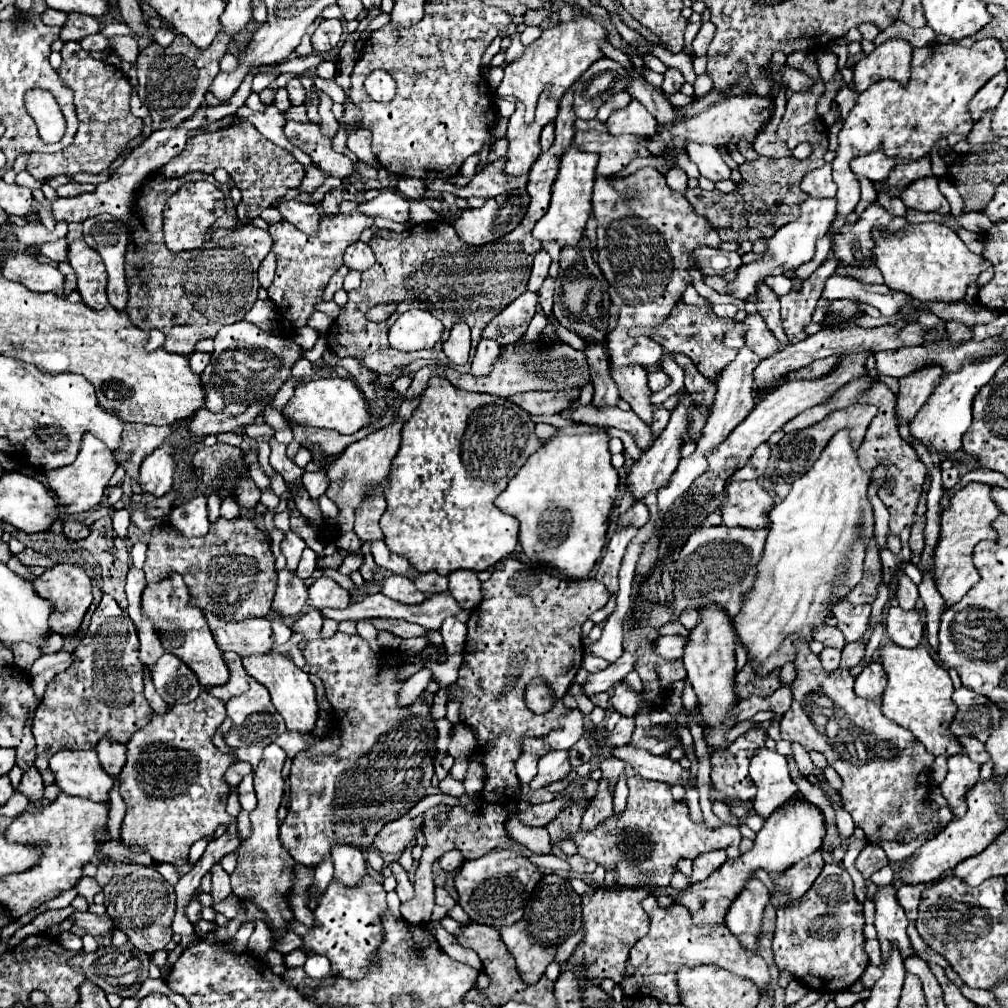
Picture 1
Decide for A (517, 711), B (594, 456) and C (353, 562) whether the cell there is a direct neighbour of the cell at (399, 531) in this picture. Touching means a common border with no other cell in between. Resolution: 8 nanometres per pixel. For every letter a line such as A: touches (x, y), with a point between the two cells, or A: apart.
A: touches (500, 561)
B: touches (506, 487)
C: apart

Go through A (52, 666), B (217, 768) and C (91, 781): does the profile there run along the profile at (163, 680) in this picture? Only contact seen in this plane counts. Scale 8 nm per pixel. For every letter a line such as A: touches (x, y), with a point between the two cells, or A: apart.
A: apart
B: touches (187, 702)
C: apart

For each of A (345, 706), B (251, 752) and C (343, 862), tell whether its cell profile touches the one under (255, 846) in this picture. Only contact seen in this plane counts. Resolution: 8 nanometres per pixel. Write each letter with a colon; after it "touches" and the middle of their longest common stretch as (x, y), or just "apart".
A: touches (283, 846)
B: touches (259, 760)
C: apart

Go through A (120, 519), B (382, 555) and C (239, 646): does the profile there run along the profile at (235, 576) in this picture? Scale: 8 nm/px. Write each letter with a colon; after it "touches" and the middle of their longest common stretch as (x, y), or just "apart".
A: touches (127, 530)
B: apart
C: touches (233, 620)

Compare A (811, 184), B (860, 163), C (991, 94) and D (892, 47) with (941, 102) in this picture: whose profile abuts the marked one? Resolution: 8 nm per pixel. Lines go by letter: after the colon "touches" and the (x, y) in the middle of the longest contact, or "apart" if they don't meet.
A: touches (833, 181)
B: touches (867, 154)
C: touches (978, 90)
D: touches (894, 79)

